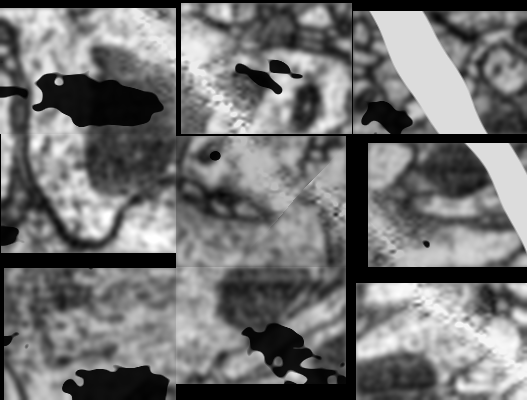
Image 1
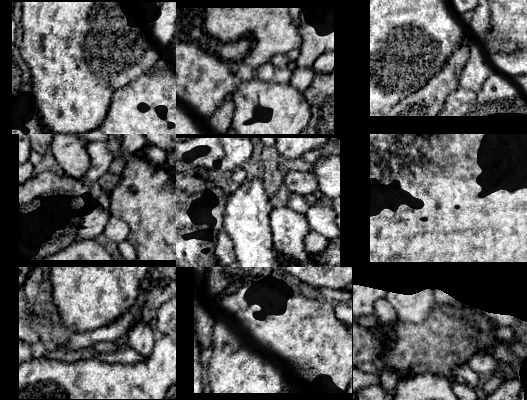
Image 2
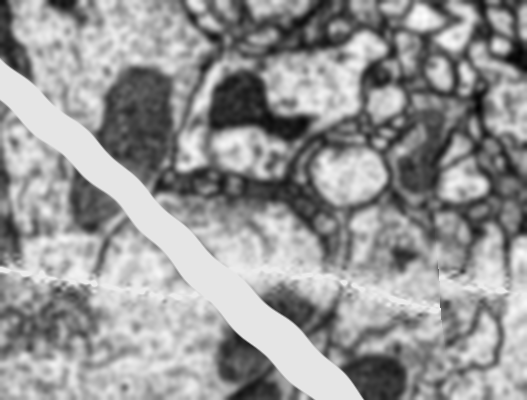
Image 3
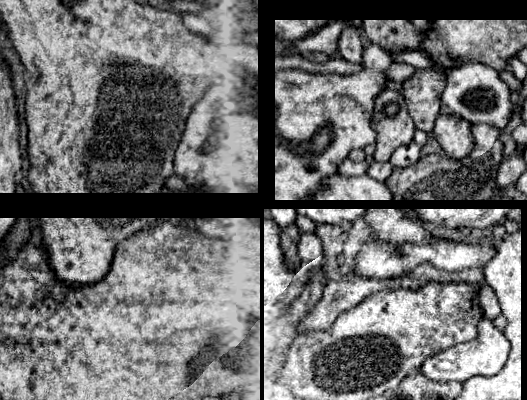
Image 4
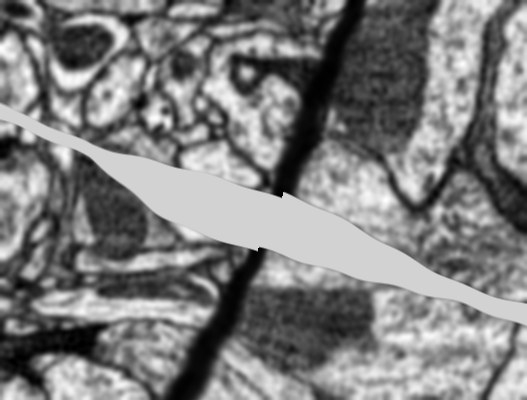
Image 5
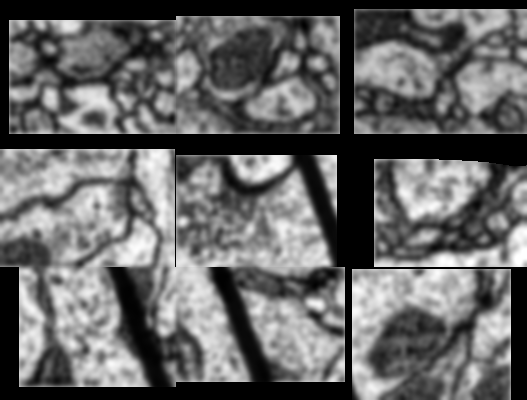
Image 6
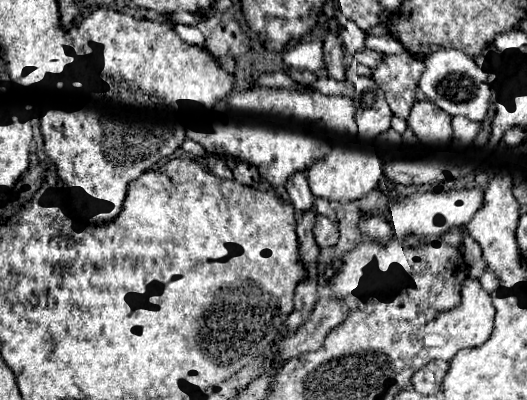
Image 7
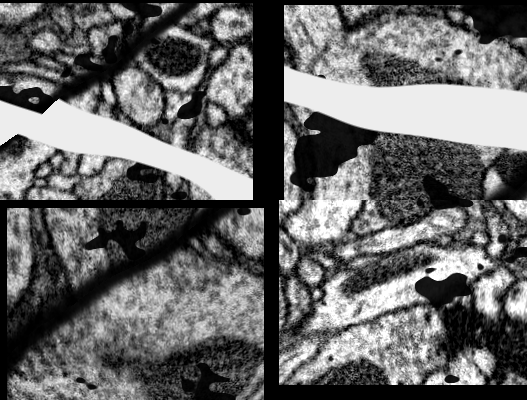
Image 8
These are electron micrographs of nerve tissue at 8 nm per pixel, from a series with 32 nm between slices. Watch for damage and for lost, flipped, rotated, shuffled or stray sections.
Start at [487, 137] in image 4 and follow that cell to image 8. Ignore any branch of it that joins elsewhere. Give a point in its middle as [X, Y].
[174, 105]

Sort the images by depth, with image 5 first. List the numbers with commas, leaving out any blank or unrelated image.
5, 8, 1, 7, 4, 2, 6, 3

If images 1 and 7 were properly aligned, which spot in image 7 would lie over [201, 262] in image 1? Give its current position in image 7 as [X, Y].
[199, 230]

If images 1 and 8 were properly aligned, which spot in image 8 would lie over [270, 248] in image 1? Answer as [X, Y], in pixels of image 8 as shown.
[212, 319]

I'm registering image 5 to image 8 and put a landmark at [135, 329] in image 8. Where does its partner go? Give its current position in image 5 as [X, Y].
[332, 282]

